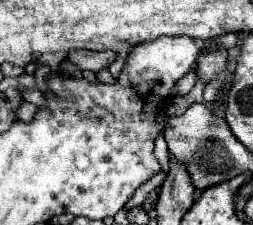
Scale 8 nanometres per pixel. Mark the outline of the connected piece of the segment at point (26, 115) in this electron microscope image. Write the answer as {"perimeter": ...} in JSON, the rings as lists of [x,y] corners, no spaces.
{"perimeter":[[[24,101],[16,114],[19,120],[25,123],[30,123],[33,120],[37,109],[38,108],[32,103]]]}

